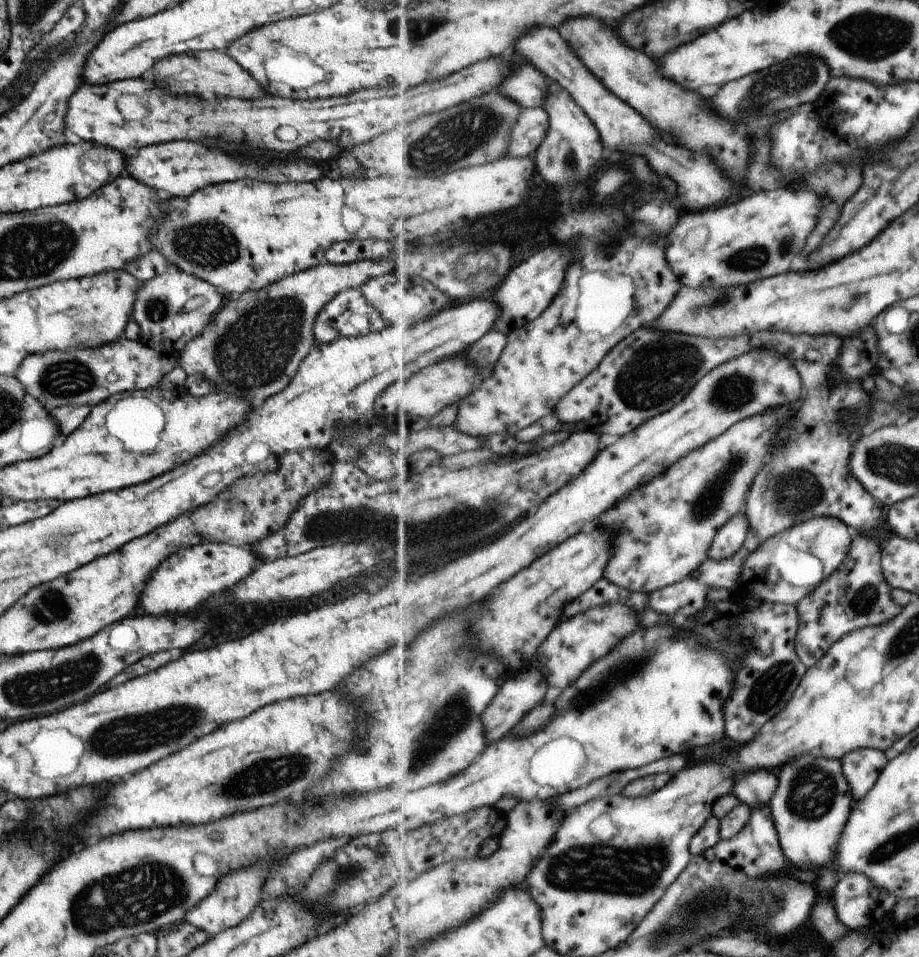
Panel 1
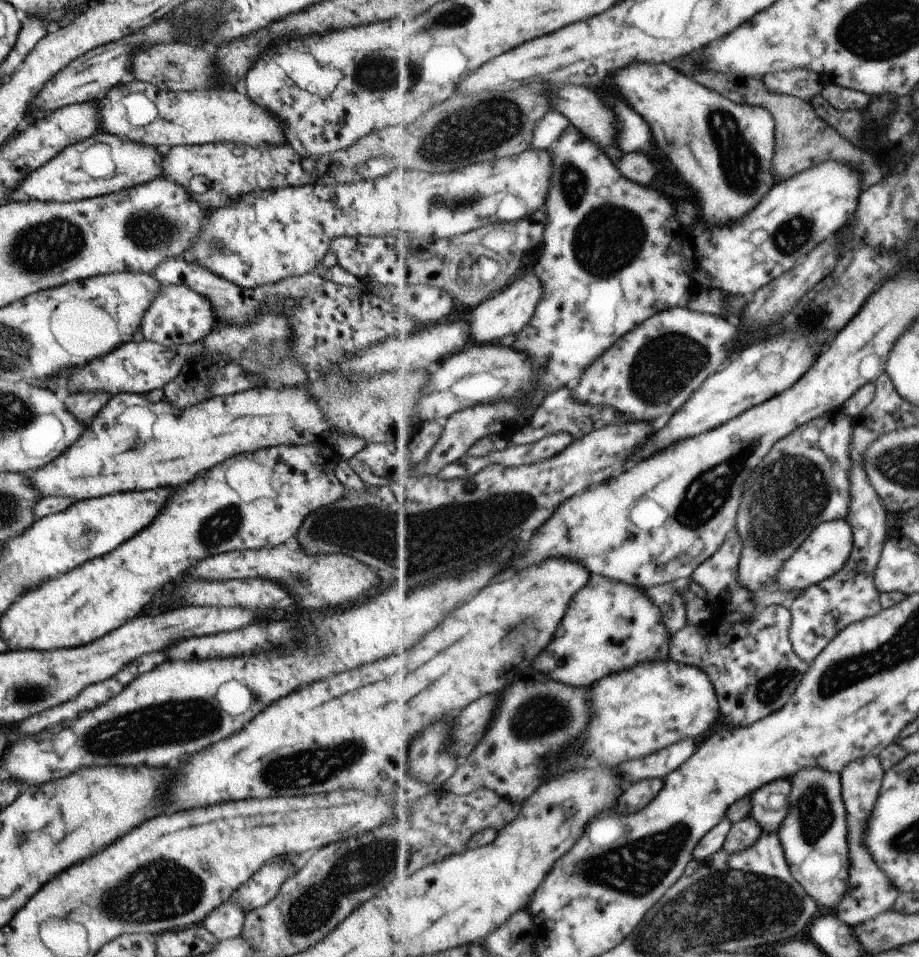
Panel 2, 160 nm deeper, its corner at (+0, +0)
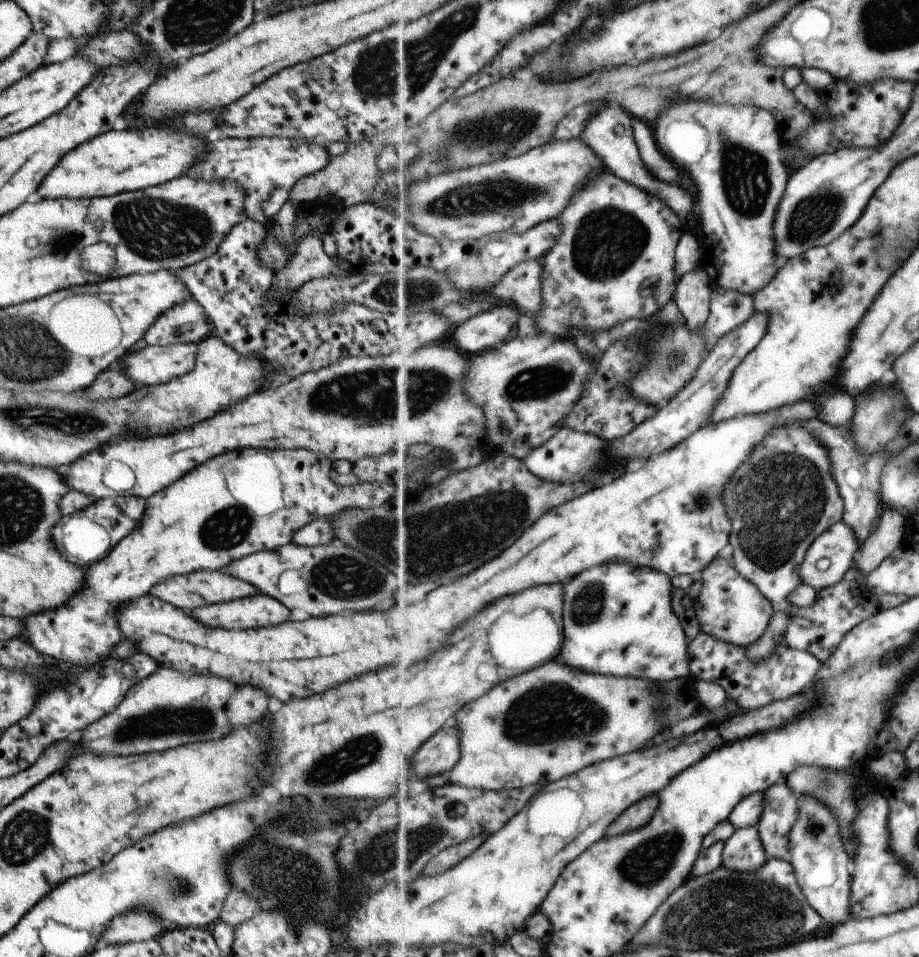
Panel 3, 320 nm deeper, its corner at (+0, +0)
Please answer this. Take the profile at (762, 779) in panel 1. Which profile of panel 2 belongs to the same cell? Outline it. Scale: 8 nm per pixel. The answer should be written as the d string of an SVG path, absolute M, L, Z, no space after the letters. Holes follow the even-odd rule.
M780 779L761 786L749 796L751 798L751 817L758 820L765 833L778 834L787 818L791 792L791 782Z

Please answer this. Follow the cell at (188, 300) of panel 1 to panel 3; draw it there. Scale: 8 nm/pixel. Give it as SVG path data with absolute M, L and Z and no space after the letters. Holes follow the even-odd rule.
M191 297L181 304L173 304L161 312L145 330L146 345L173 345L176 343L199 343L212 331L203 308Z

